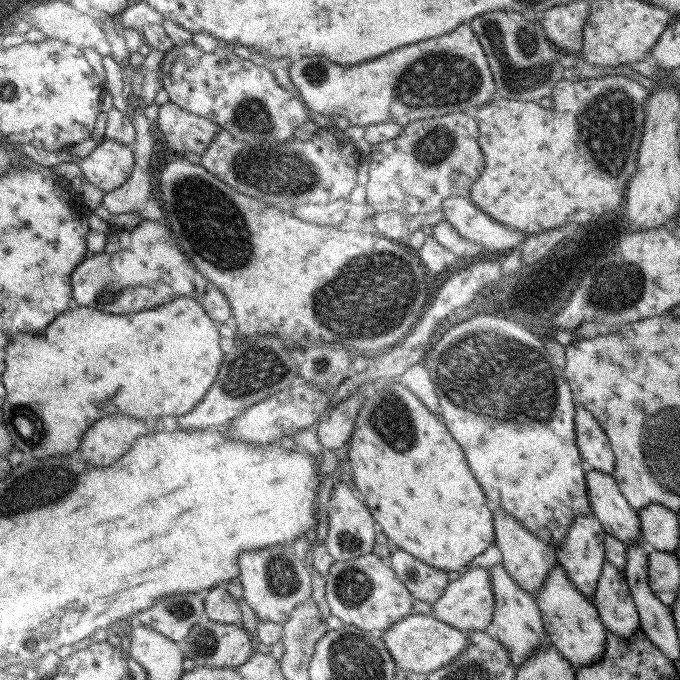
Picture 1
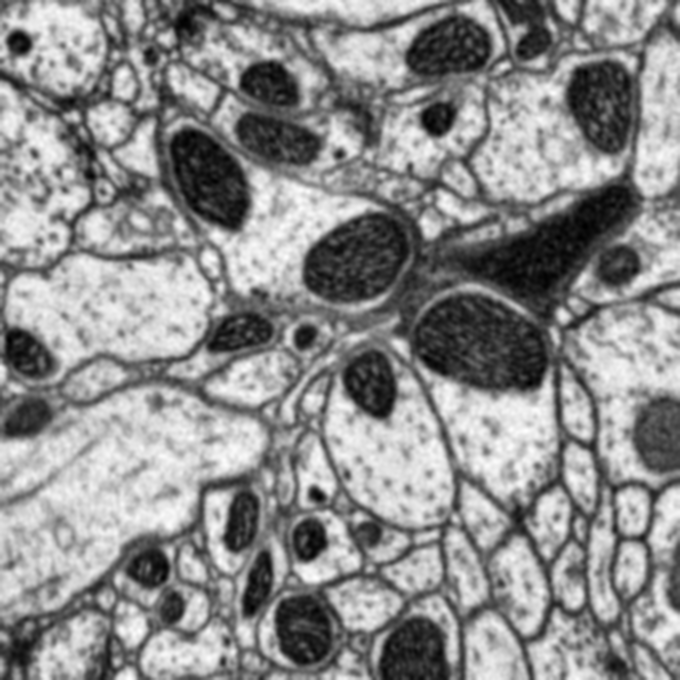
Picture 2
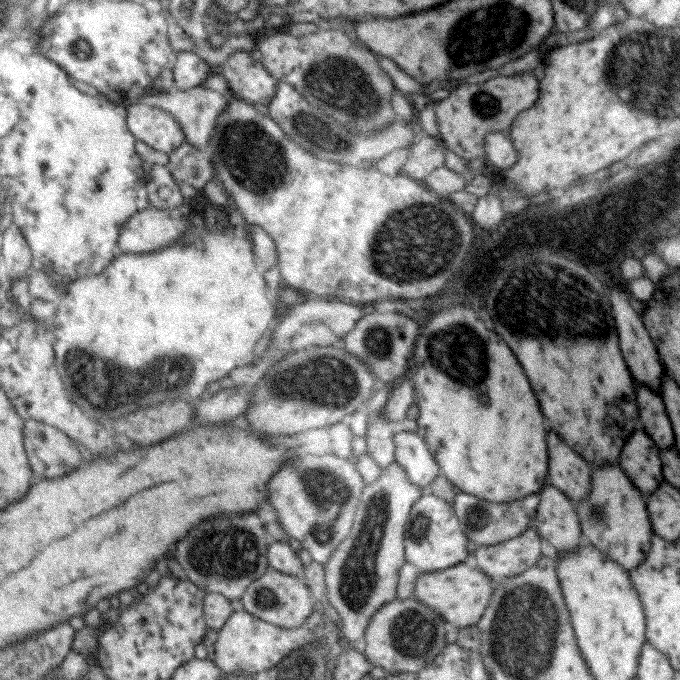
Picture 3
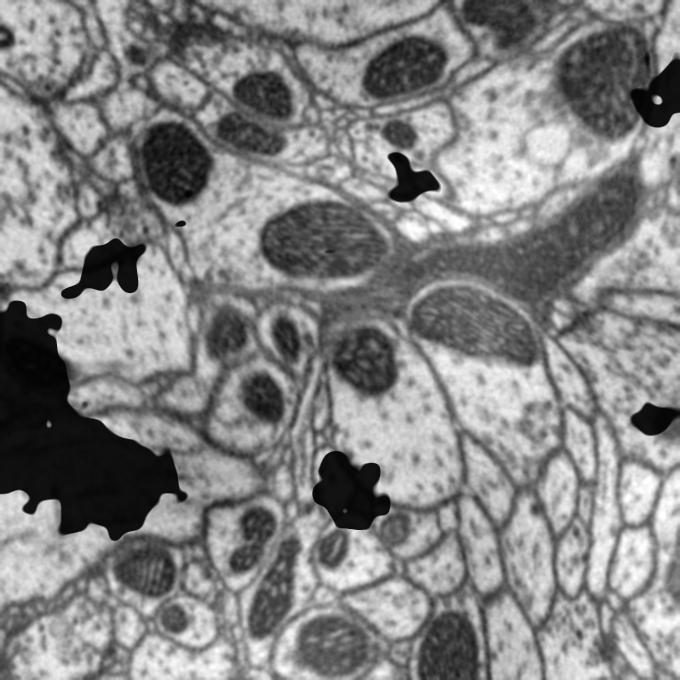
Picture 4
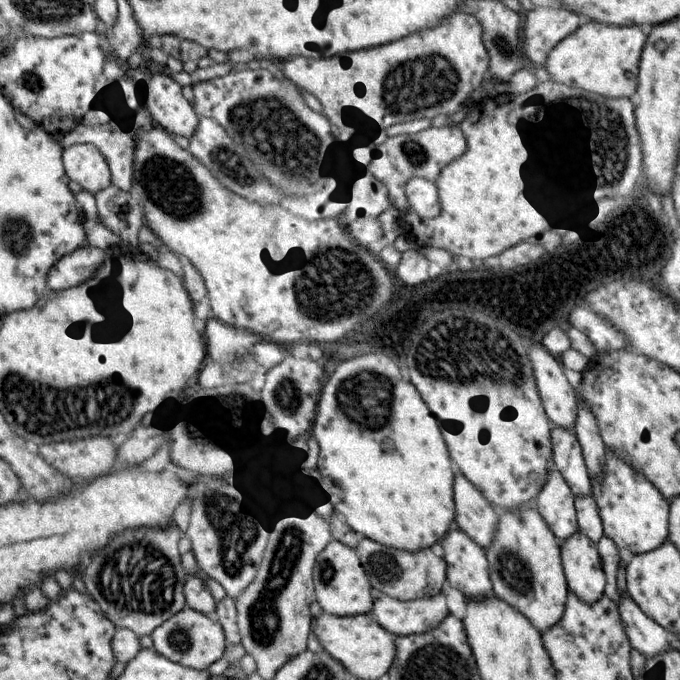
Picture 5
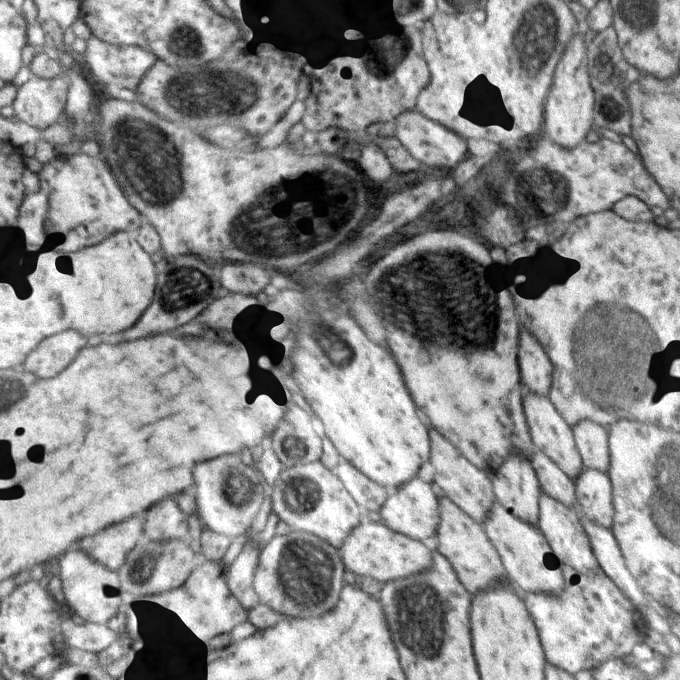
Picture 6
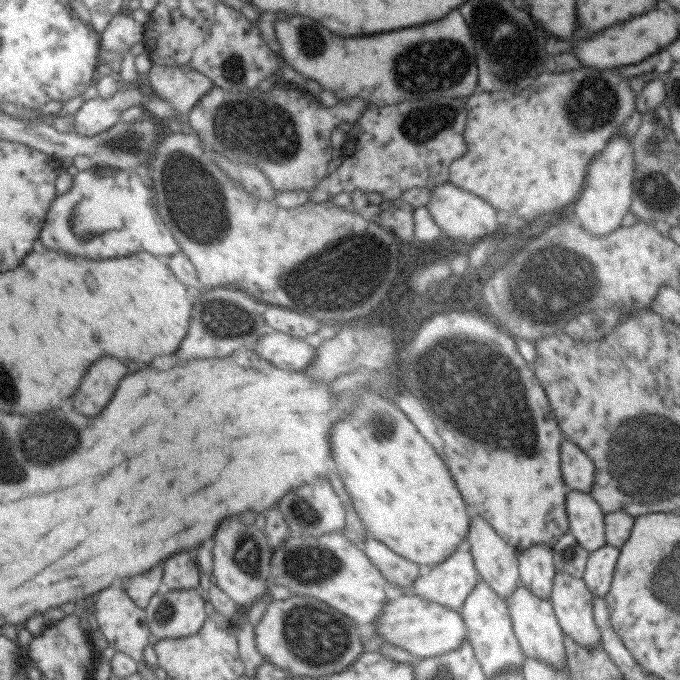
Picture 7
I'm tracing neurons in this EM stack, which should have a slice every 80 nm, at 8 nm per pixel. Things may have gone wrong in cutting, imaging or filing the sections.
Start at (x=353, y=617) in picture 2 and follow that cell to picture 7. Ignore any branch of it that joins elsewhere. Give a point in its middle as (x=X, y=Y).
(x=428, y=629)

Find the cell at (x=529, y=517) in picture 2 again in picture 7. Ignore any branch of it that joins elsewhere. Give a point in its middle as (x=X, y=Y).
(x=535, y=566)

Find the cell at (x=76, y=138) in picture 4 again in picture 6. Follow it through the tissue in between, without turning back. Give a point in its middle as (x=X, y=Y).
(x=41, y=101)

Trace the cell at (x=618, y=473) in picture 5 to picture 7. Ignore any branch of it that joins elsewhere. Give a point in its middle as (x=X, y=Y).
(x=618, y=524)

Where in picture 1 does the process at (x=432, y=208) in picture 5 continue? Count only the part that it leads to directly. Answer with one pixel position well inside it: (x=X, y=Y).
(x=469, y=220)

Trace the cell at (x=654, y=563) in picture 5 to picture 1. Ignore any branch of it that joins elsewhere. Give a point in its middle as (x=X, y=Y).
(x=664, y=571)

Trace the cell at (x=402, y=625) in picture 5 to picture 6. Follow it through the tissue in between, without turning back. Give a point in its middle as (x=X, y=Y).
(x=413, y=513)

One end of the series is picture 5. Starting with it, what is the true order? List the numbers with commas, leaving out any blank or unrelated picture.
5, 3, 4, 2, 1, 6, 7

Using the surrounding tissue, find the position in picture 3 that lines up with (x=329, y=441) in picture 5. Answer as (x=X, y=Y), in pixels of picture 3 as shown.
(x=426, y=395)

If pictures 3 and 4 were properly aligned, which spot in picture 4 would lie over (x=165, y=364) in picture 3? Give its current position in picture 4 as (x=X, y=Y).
(x=107, y=354)

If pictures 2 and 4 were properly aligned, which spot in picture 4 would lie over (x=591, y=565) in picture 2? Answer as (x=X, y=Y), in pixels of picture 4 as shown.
(x=591, y=560)

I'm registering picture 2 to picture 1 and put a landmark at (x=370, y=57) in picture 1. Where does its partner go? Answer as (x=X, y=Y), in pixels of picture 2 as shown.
(x=392, y=23)

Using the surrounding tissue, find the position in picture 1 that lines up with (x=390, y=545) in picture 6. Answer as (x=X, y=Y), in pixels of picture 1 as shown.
(x=445, y=637)

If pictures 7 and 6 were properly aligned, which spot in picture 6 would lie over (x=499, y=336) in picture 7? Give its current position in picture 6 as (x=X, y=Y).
(x=473, y=249)

